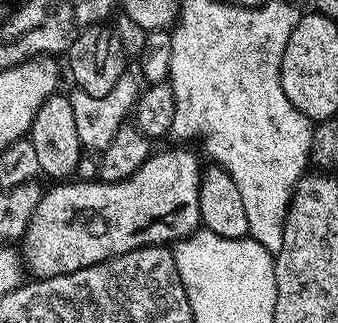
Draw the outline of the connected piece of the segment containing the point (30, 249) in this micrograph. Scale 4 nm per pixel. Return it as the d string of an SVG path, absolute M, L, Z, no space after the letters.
M162 150L151 153L140 168L136 168L136 172L132 172L130 176L119 182L103 182L95 180L93 182L84 182L81 180L62 180L43 193L40 204L36 204L36 212L32 212L32 220L28 224L28 228L23 232L20 239L20 253L25 269L30 270L35 279L51 278L52 276L60 276L61 274L71 274L77 270L88 268L92 264L100 264L109 258L115 258L118 254L124 252L132 252L141 246L160 246L163 244L173 244L181 242L183 238L187 238L189 234L199 229L202 221L200 214L200 188L202 173L204 171L203 164L198 163L198 158L190 150Z

